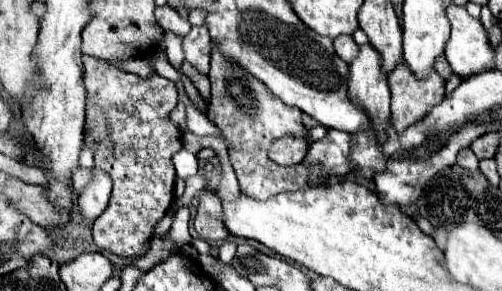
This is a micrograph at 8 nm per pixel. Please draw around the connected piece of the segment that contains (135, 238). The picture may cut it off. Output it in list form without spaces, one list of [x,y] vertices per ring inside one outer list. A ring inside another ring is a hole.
[[[84,56],[82,62],[86,84],[84,134],[92,140],[94,164],[106,170],[114,182],[110,204],[92,226],[94,244],[118,256],[140,256],[154,226],[166,216],[174,200],[172,154],[182,148],[182,132],[170,122],[170,112],[178,104],[176,86],[158,74],[142,78],[92,56]]]

